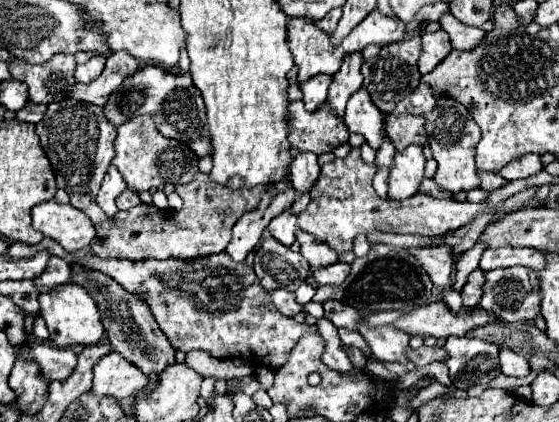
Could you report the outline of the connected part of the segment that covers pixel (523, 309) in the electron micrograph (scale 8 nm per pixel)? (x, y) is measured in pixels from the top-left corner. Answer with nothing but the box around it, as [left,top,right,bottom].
[480,268,540,322]

